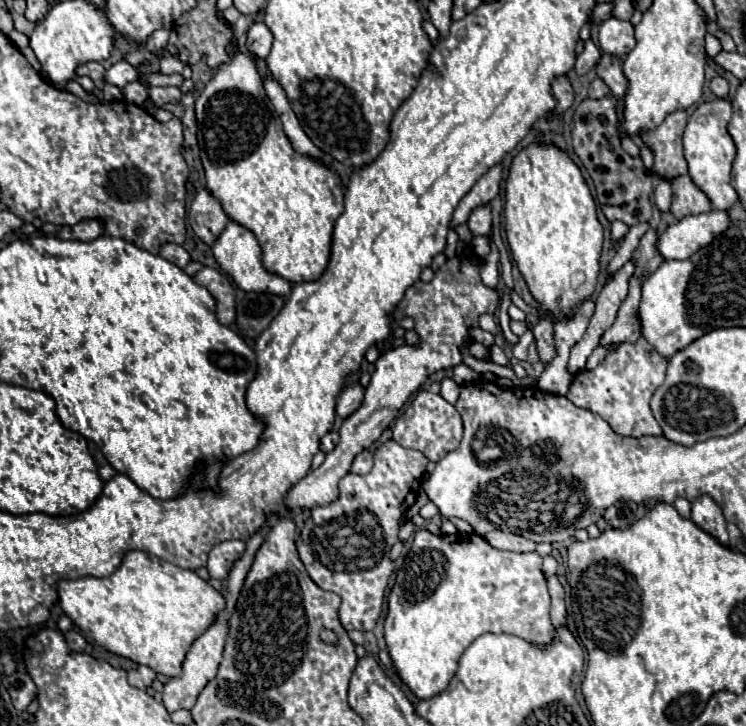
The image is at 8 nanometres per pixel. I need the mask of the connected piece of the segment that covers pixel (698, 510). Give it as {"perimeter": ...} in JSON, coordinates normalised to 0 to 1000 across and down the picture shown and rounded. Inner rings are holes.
{"perimeter":[[[937,683],[926,691],[926,716],[945,733],[956,736],[964,747],[977,749],[975,719],[969,713],[964,694],[953,683]]]}

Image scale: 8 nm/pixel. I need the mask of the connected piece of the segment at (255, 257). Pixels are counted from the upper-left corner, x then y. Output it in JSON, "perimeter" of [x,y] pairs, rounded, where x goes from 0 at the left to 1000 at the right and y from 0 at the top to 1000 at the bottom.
{"perimeter":[[[315,303],[304,306],[302,317],[294,322],[294,328],[283,339],[283,344],[286,344],[291,364],[312,383],[312,388],[323,399],[328,399],[328,402],[363,402],[363,405],[374,405],[374,408],[382,408],[390,402],[390,391],[382,383],[361,375],[353,366],[353,358],[350,358],[353,347],[350,347],[350,339],[347,339],[342,322],[336,317],[331,317],[328,311],[318,309]]]}

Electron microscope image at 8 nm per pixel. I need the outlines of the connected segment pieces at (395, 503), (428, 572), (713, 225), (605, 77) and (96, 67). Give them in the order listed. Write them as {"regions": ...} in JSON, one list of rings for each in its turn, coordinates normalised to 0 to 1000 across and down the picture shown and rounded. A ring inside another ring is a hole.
{"regions":[[[[519,606],[516,612],[511,612],[500,628],[503,628],[503,642],[495,653],[489,656],[479,656],[473,650],[462,653],[454,661],[452,689],[446,689],[438,697],[428,697],[417,702],[417,716],[422,725],[417,736],[412,736],[406,744],[398,747],[403,774],[412,791],[417,793],[417,799],[428,810],[457,821],[457,835],[454,835],[457,862],[462,868],[481,868],[481,871],[500,868],[511,848],[516,810],[529,780],[524,771],[524,755],[532,747],[535,716],[556,694],[564,672],[564,658],[575,636],[567,623],[535,614],[529,606]]],[[[564,727],[559,730],[556,741],[554,741],[554,752],[548,758],[548,763],[543,766],[543,777],[540,782],[532,788],[532,799],[529,799],[529,807],[524,810],[524,818],[521,818],[521,843],[519,843],[519,851],[516,851],[516,884],[519,884],[519,893],[521,893],[521,901],[524,901],[524,909],[527,915],[532,917],[535,923],[535,931],[538,937],[548,945],[548,950],[559,959],[559,961],[578,961],[588,953],[594,953],[602,942],[602,937],[607,934],[610,923],[613,923],[613,912],[615,912],[615,904],[621,901],[621,895],[645,873],[650,871],[677,871],[677,873],[690,873],[696,879],[704,879],[709,884],[717,884],[717,887],[733,887],[739,884],[741,873],[744,873],[744,865],[739,860],[739,851],[736,851],[736,815],[733,815],[733,802],[731,802],[731,793],[725,788],[725,766],[720,760],[709,760],[709,763],[693,763],[693,760],[677,760],[677,758],[666,758],[661,755],[650,741],[639,738],[639,736],[607,736],[607,738],[594,738],[594,736],[578,736],[575,730]]],[[[953,289],[932,298],[918,298],[894,311],[881,328],[881,347],[886,355],[921,358],[929,347],[948,339],[961,322],[975,314],[975,295]]],[[[808,74],[806,77],[806,85],[800,88],[800,105],[816,118],[816,124],[824,129],[824,132],[838,132],[840,129],[840,107],[835,102],[835,94],[832,94],[832,85],[822,77],[822,74]]],[[[133,85],[109,88],[109,91],[103,91],[103,96],[101,96],[101,105],[122,105],[133,121],[138,118],[138,102],[141,102],[141,94],[138,94]]]]}

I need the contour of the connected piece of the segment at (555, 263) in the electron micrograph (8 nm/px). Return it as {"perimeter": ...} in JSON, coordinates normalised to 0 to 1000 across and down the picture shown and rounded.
{"perimeter":[[[712,198],[704,207],[698,207],[690,218],[688,218],[688,229],[685,229],[685,240],[680,245],[680,259],[677,259],[677,317],[680,317],[680,331],[682,331],[682,342],[688,350],[688,358],[693,361],[693,369],[712,402],[712,408],[717,410],[717,416],[725,421],[725,427],[739,430],[744,438],[765,438],[765,430],[773,427],[787,410],[795,408],[798,397],[800,397],[800,386],[803,386],[803,372],[806,372],[806,344],[808,344],[808,311],[800,303],[800,287],[795,278],[795,270],[779,242],[779,234],[768,226],[768,220],[749,204],[744,201],[723,201],[723,198]]]}

